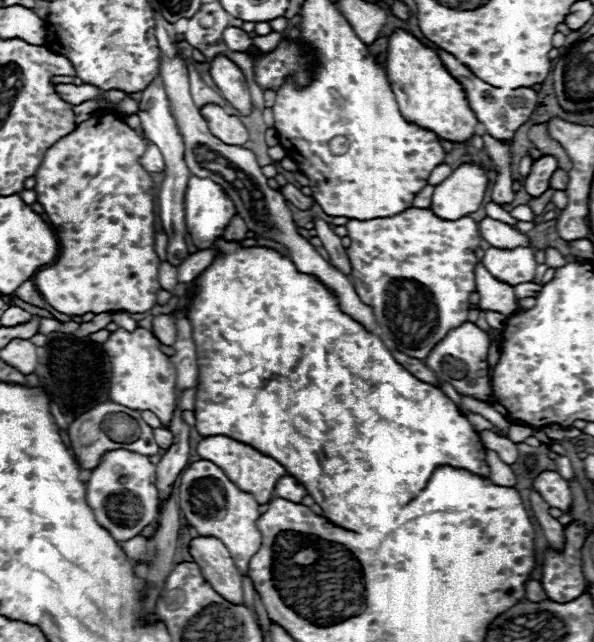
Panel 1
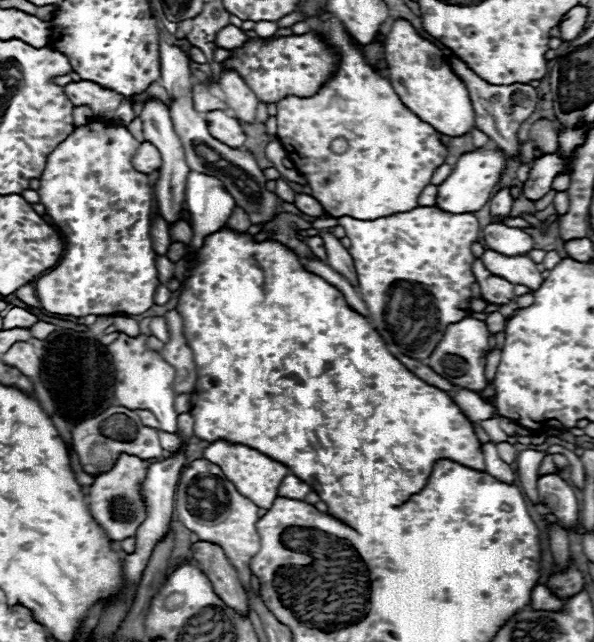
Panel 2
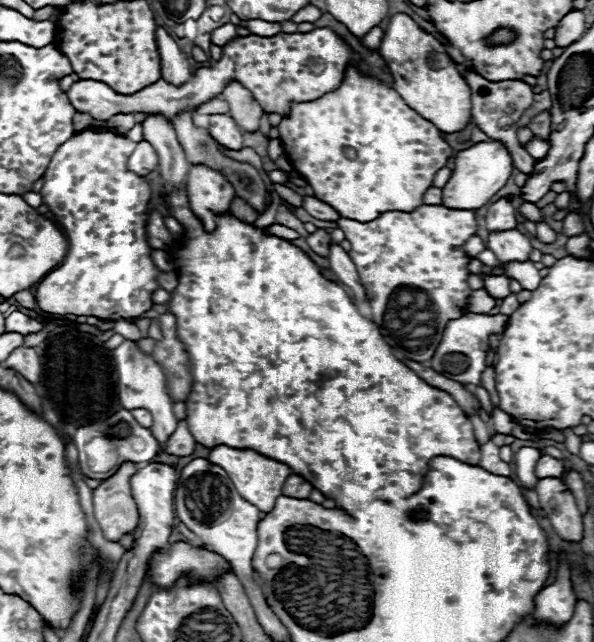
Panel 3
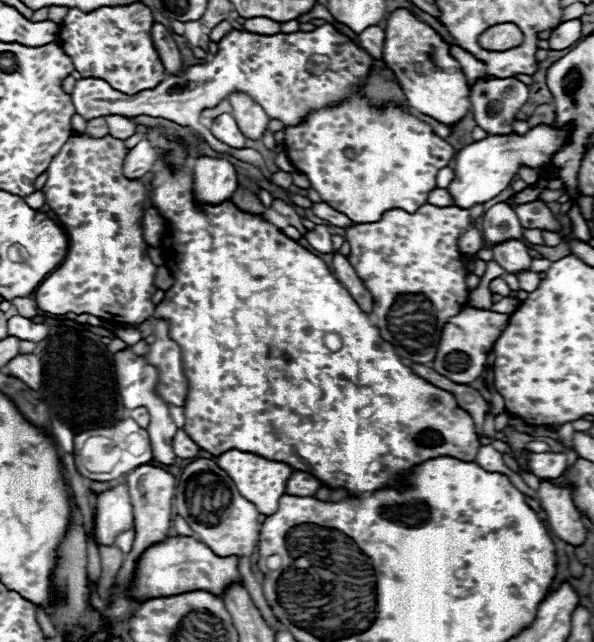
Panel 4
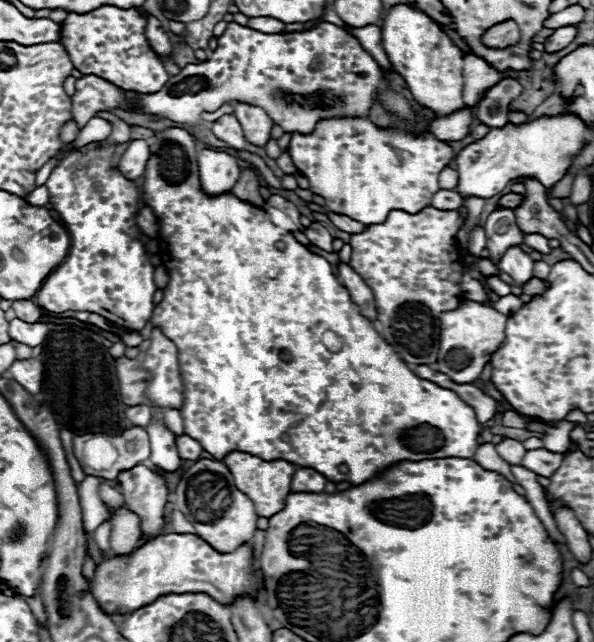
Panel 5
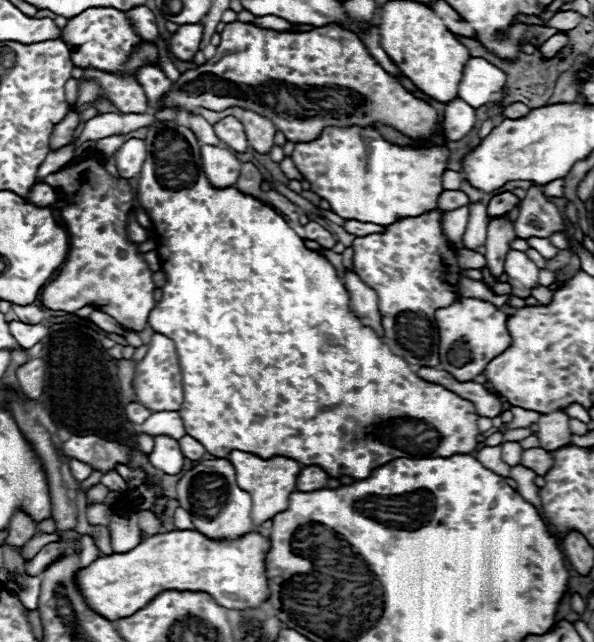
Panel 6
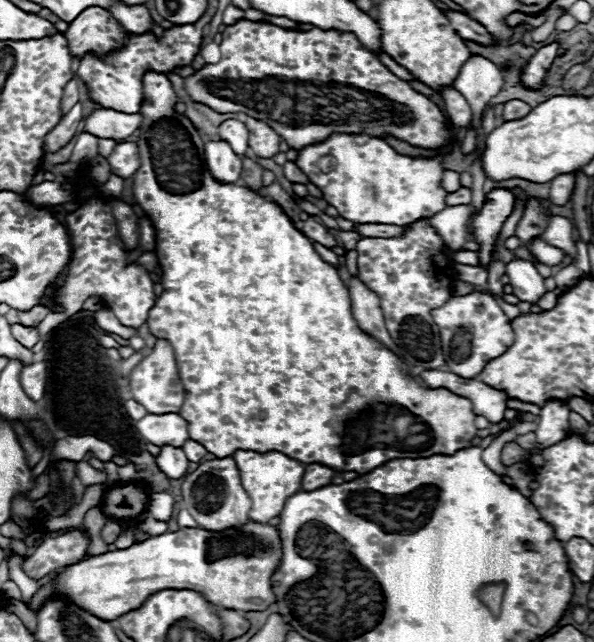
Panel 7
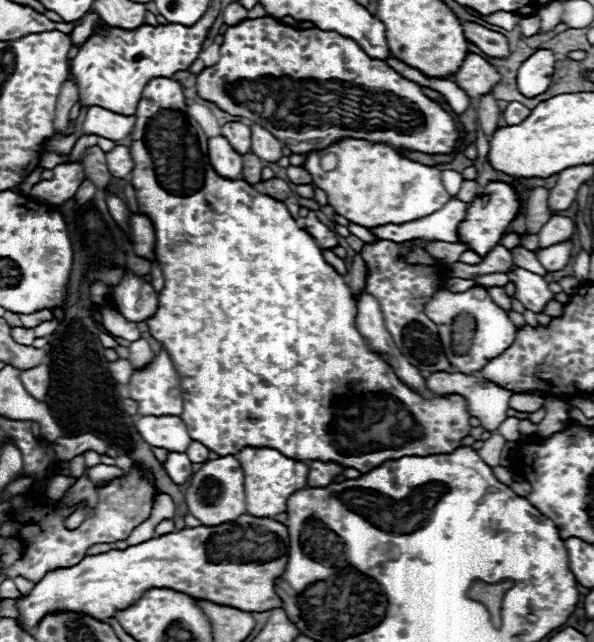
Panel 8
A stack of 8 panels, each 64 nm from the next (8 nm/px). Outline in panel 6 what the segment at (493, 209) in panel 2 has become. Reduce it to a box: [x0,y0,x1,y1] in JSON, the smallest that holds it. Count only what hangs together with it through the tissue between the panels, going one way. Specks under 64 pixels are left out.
[486,214,516,278]

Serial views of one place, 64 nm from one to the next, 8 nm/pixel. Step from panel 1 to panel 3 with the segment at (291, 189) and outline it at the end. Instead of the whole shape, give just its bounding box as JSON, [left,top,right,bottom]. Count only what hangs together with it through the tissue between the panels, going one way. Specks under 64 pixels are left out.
[302,196,340,220]

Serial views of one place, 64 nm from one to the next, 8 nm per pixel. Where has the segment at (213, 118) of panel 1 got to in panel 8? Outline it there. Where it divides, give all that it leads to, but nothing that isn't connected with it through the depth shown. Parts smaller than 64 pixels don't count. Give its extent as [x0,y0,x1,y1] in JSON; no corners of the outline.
[222,122,250,154]

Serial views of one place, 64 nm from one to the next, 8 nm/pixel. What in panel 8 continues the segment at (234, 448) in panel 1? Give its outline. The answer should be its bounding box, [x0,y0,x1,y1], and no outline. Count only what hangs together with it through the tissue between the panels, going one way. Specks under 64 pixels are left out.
[236,448,308,518]

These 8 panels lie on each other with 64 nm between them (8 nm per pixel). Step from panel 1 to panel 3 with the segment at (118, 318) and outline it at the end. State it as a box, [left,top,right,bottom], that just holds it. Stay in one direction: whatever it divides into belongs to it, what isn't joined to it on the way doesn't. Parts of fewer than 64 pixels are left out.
[114,320,142,340]

